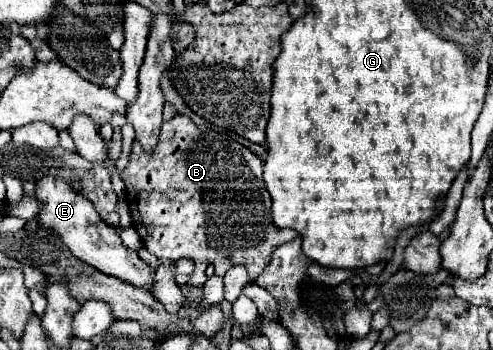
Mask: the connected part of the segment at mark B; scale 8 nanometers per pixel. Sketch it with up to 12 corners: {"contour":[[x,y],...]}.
{"contour":[[187,115],[121,173],[133,227],[189,281],[249,267],[297,235],[271,221],[263,161]]}

